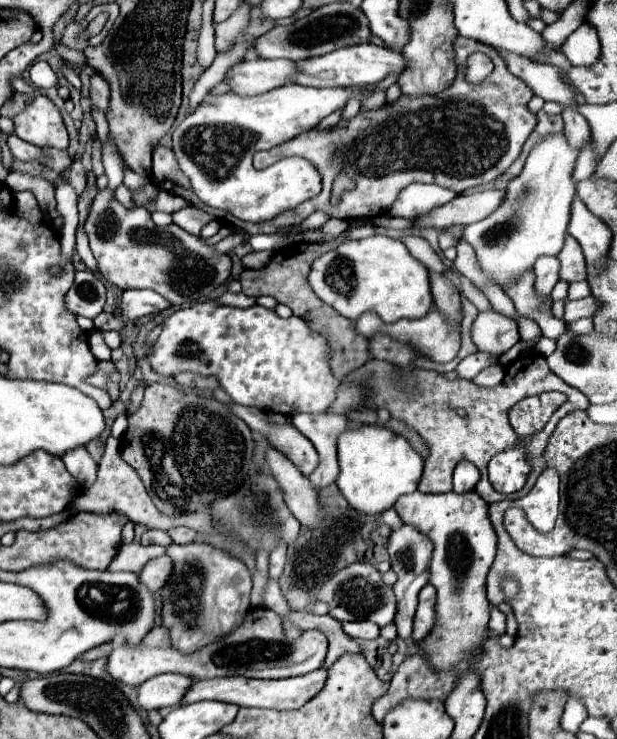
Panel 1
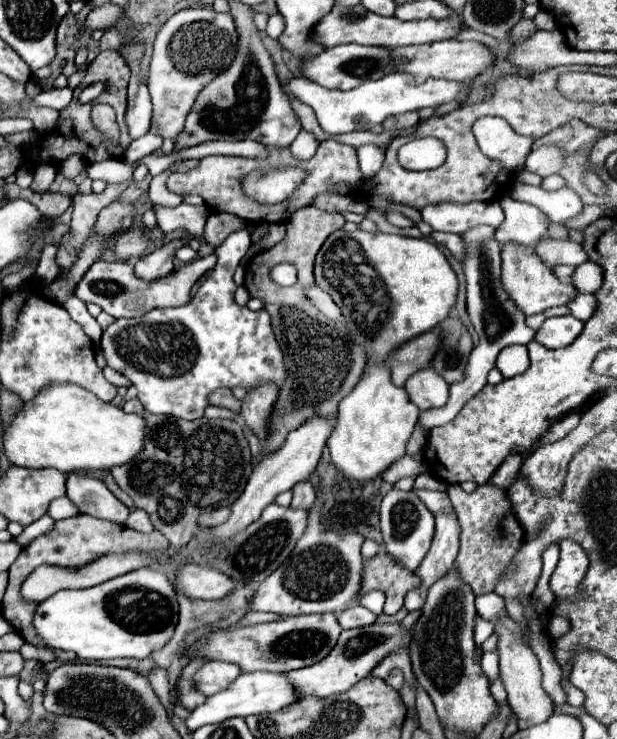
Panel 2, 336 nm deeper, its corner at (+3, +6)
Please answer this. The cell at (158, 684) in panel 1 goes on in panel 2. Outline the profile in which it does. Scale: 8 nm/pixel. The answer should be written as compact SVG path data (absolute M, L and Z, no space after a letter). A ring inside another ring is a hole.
M210 661L210 663L202 665L202 669L196 673L194 681L200 691L204 691L206 695L214 695L214 693L226 689L240 673L242 671L236 663Z

